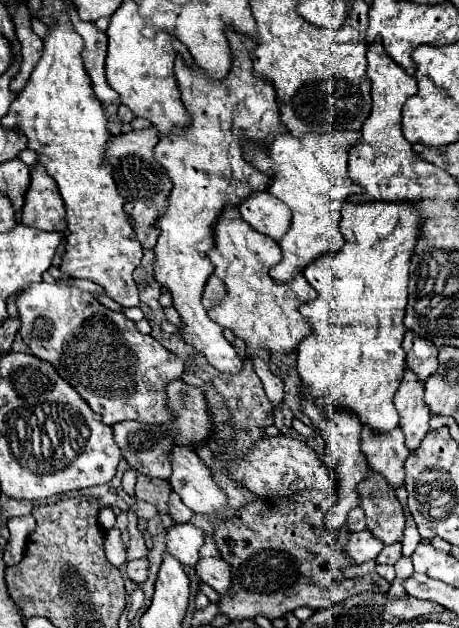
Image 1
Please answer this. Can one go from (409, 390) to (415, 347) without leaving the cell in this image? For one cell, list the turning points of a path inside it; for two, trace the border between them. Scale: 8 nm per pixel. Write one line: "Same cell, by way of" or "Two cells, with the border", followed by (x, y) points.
Two cells, with the border (407, 370), (410, 370), (412, 371), (412, 373), (415, 373), (418, 381), (425, 383)

